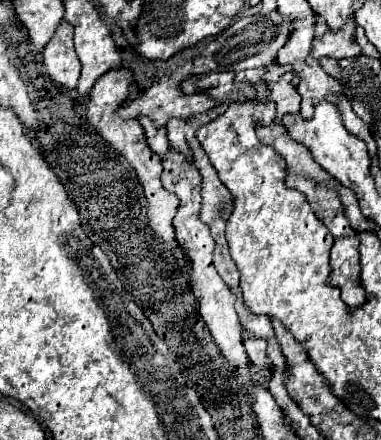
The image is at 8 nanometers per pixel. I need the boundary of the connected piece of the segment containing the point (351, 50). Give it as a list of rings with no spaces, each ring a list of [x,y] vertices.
[[[350,20],[346,26],[340,30],[326,30],[322,38],[316,38],[312,42],[312,54],[310,60],[320,60],[320,58],[354,58],[362,52],[362,48],[356,42],[356,22]]]

